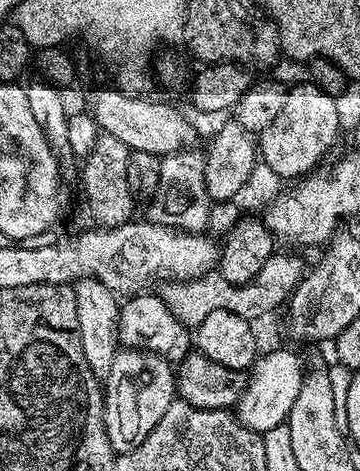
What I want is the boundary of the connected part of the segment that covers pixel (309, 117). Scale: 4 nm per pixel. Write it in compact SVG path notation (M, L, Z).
M304 80L299 86L291 85L286 92L283 110L257 139L261 161L266 162L283 180L298 180L311 173L338 138L338 125L342 122L338 105L339 99L322 92L310 80Z

